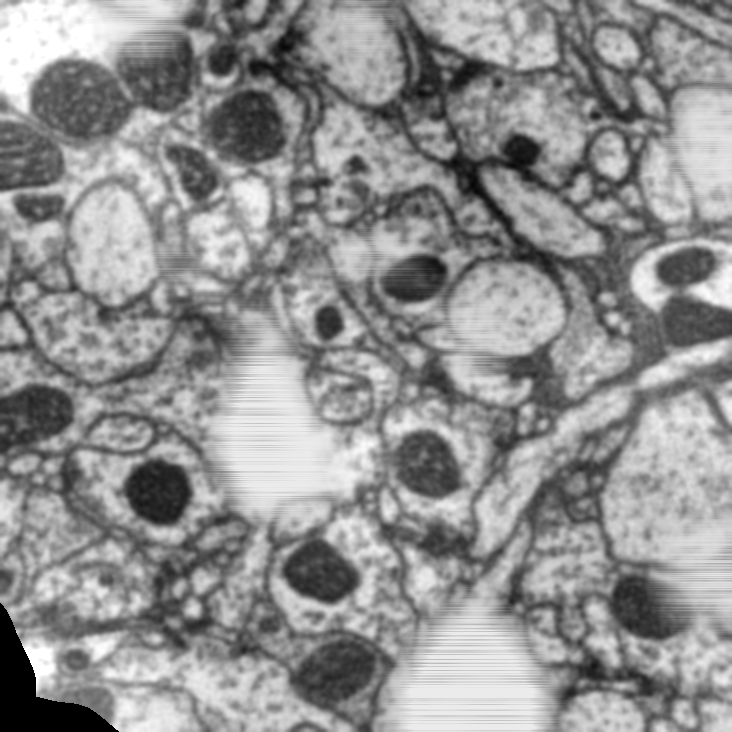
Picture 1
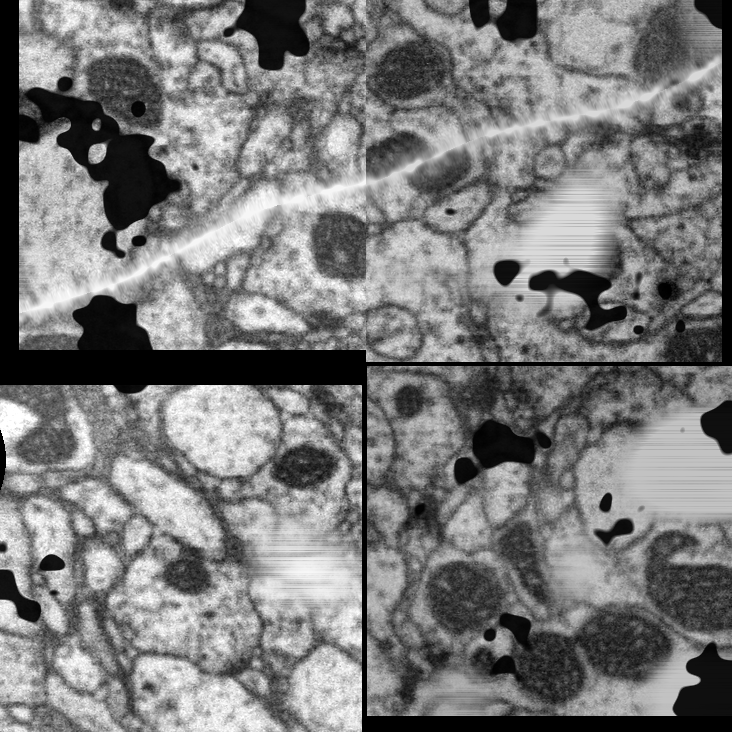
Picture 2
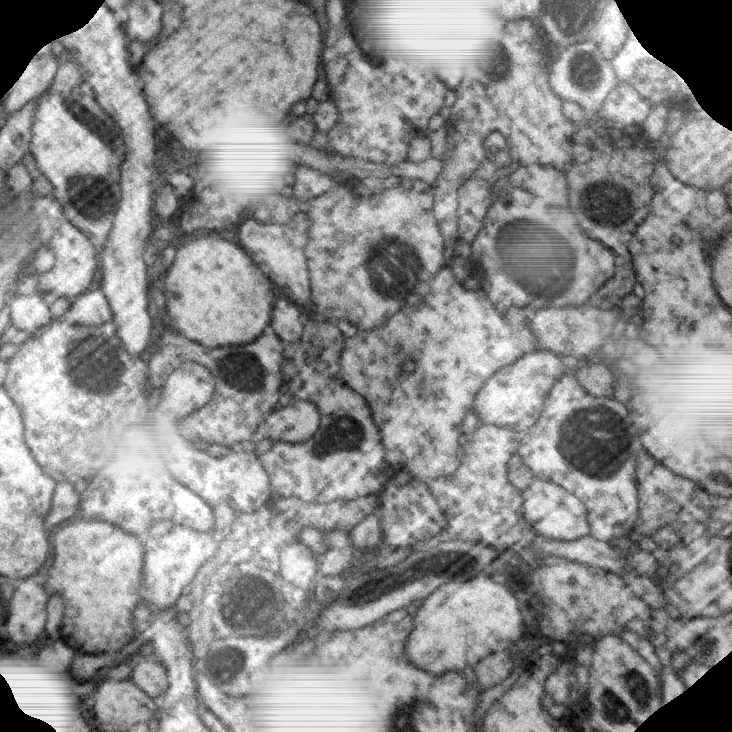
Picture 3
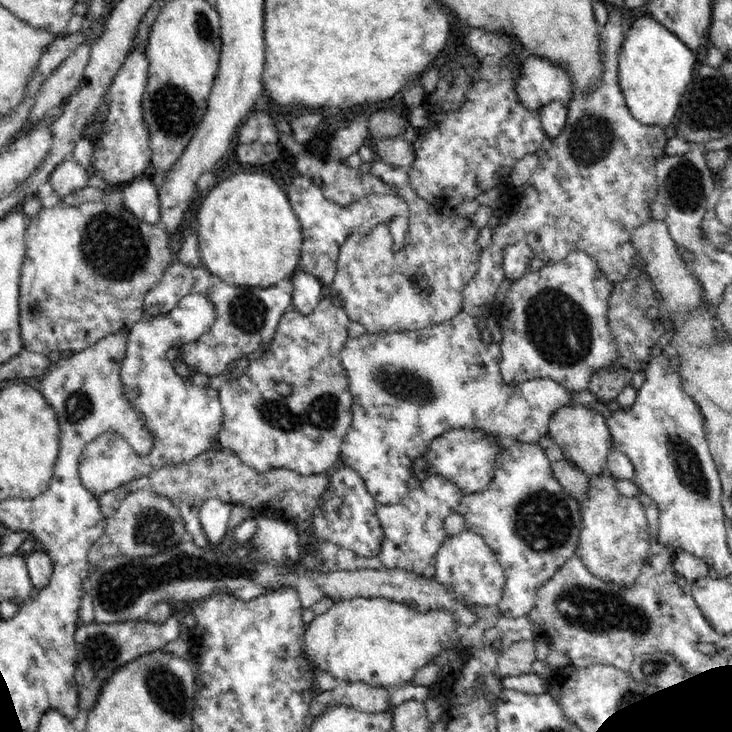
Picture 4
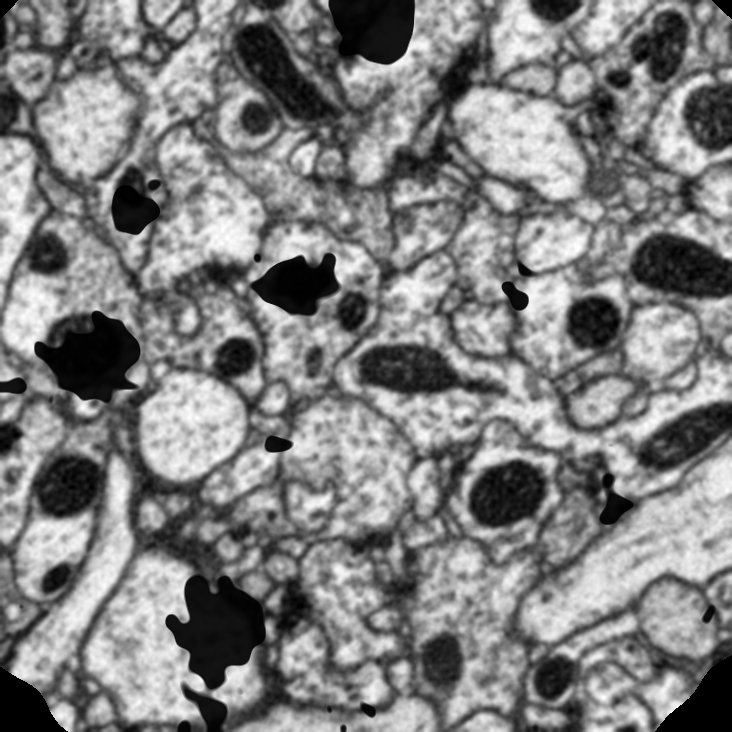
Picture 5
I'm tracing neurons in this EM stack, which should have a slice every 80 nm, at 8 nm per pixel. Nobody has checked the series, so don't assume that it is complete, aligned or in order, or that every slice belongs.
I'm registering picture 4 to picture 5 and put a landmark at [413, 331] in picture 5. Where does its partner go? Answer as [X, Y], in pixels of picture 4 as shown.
[390, 420]

